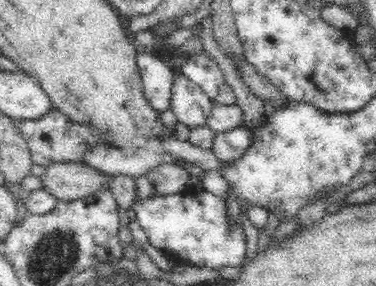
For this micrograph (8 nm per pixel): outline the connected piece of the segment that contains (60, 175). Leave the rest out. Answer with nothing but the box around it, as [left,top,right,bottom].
[40,161,111,202]

